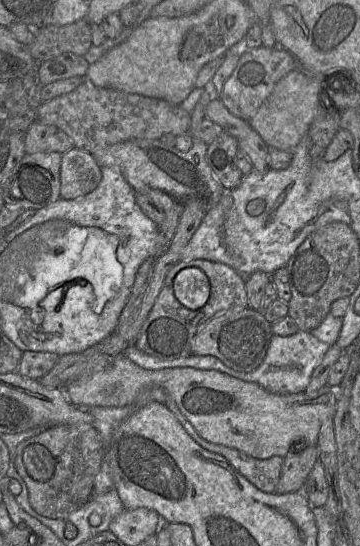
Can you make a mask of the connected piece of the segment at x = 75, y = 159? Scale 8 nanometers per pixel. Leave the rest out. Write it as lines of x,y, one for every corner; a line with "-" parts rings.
73,147
62,154
60,196
72,200
95,190
102,179
101,167
92,154

